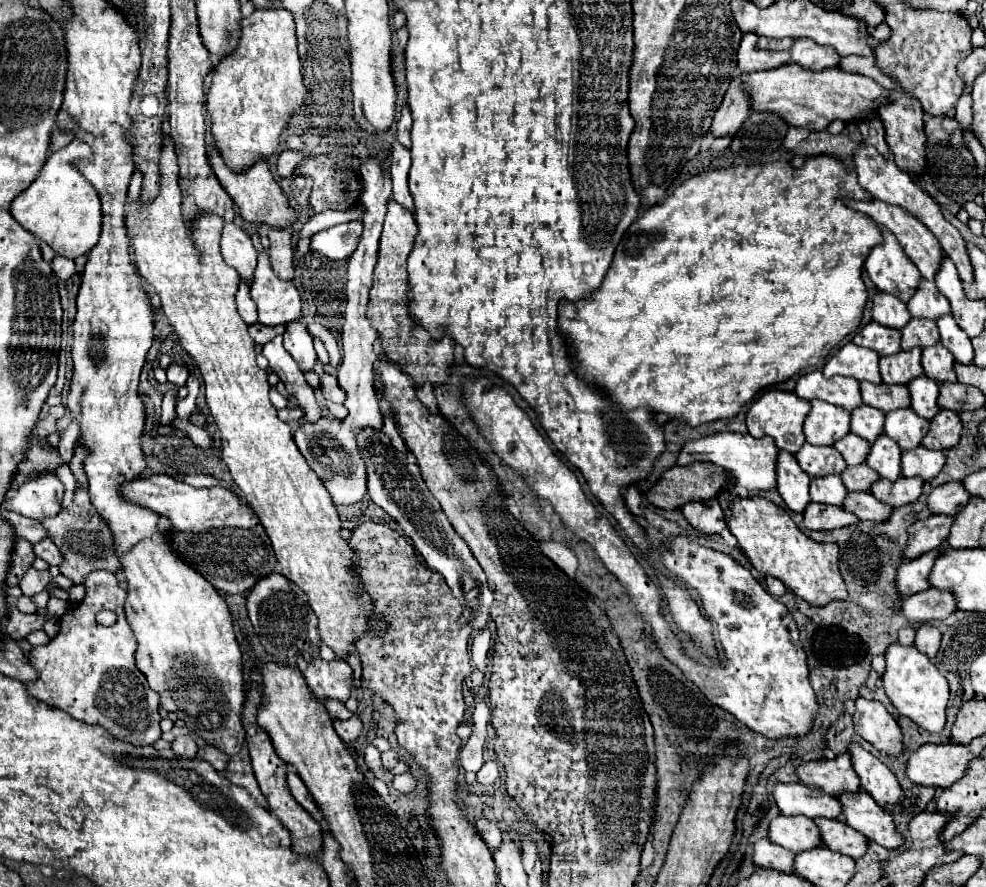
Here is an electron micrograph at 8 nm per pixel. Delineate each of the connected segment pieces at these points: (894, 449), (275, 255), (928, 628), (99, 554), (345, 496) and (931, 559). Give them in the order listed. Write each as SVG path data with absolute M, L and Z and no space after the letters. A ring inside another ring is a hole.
M885 434L879 436L877 442L871 446L867 466L871 466L881 478L897 480L901 476L901 448Z
M269 228L269 258L271 266L275 266L275 274L279 274L285 282L291 282L295 276L295 266L293 266L293 246L291 246L291 232L289 230L277 230Z
M921 624L917 628L917 634L915 634L915 648L919 652L923 652L925 656L933 658L939 650L939 642L941 642L941 632L937 626L933 624Z
M75 448L75 456L71 460L71 470L77 478L77 484L81 486L75 496L73 496L73 504L65 510L61 510L61 514L57 514L55 518L43 518L41 524L47 528L49 538L55 542L55 546L59 546L61 554L65 556L65 562L61 564L61 574L69 576L73 582L83 582L85 576L93 570L109 570L109 572L117 572L121 570L121 564L115 556L115 548L113 548L113 534L111 530L105 526L105 522L99 518L97 510L93 508L93 504L89 502L89 494L87 494L87 476L83 472L83 460L85 460L85 450L77 450Z
M321 418L321 422L315 424L311 422L301 424L295 430L293 438L299 452L305 456L307 464L311 466L311 470L325 482L325 488L329 490L335 504L349 506L363 500L363 496L367 494L367 470L351 428L347 428L337 418Z
M939 546L937 550L931 550L919 558L913 558L913 560L907 560L899 566L899 572L897 572L897 588L899 588L899 594L901 598L905 596L911 596L911 594L917 594L917 592L923 592L927 590L931 584L929 584L929 572L935 564L935 558L939 558L943 554L943 546Z

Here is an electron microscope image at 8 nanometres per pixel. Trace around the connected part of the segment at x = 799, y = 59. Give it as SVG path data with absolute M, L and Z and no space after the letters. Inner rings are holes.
M799 38L791 46L793 62L809 68L809 70L825 70L825 68L835 68L841 60L841 56L835 52L831 46L819 46L811 42L809 38Z

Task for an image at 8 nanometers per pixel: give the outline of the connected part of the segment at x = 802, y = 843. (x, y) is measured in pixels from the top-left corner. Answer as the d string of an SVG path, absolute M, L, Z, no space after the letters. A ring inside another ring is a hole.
M781 814L771 820L769 840L797 854L821 846L821 832L817 830L817 824L811 818Z

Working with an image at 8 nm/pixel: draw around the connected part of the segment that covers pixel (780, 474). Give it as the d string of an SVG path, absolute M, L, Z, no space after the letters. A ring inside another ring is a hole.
M781 450L779 460L777 460L777 490L791 512L803 514L807 504L811 502L809 482L811 478L803 474L795 456Z

